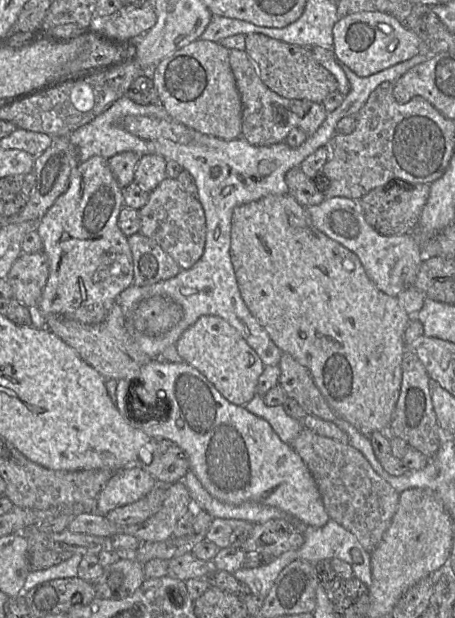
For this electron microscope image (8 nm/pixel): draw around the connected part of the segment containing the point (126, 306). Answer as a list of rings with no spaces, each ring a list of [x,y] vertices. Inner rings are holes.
[[[422,41],[422,51],[409,60],[395,64],[387,69],[379,71],[368,77],[359,77],[344,64],[340,64],[350,84],[349,93],[344,96],[343,102],[327,116],[315,133],[308,136],[305,142],[297,148],[290,147],[285,141],[268,145],[256,146],[250,144],[243,137],[233,140],[223,140],[211,135],[195,131],[194,140],[189,143],[179,143],[168,138],[145,140],[129,133],[123,127],[123,119],[126,116],[148,116],[156,120],[171,119],[159,101],[148,105],[140,105],[133,102],[126,95],[115,101],[107,110],[96,117],[90,123],[78,128],[68,135],[70,142],[78,149],[79,163],[85,162],[92,156],[101,156],[109,159],[122,152],[133,152],[138,156],[147,154],[160,155],[167,161],[174,160],[188,171],[194,178],[197,186],[197,199],[201,203],[206,219],[206,241],[201,258],[189,269],[181,269],[173,278],[163,280],[148,286],[136,286],[132,284],[122,291],[116,303],[120,305],[124,318],[124,326],[130,336],[137,342],[140,349],[152,359],[160,359],[162,352],[170,345],[175,345],[185,330],[192,326],[201,316],[218,316],[227,321],[243,337],[247,344],[257,353],[264,366],[278,365],[283,351],[278,348],[270,338],[265,328],[252,315],[244,302],[238,287],[236,274],[230,258],[231,247],[231,220],[235,207],[258,200],[267,195],[285,195],[289,188],[285,182],[286,173],[299,167],[303,160],[318,148],[328,146],[336,133],[336,124],[346,116],[355,116],[365,104],[369,95],[383,82],[395,82],[412,67],[427,61],[433,55]],[[220,167],[218,177],[213,178],[210,170]]]

